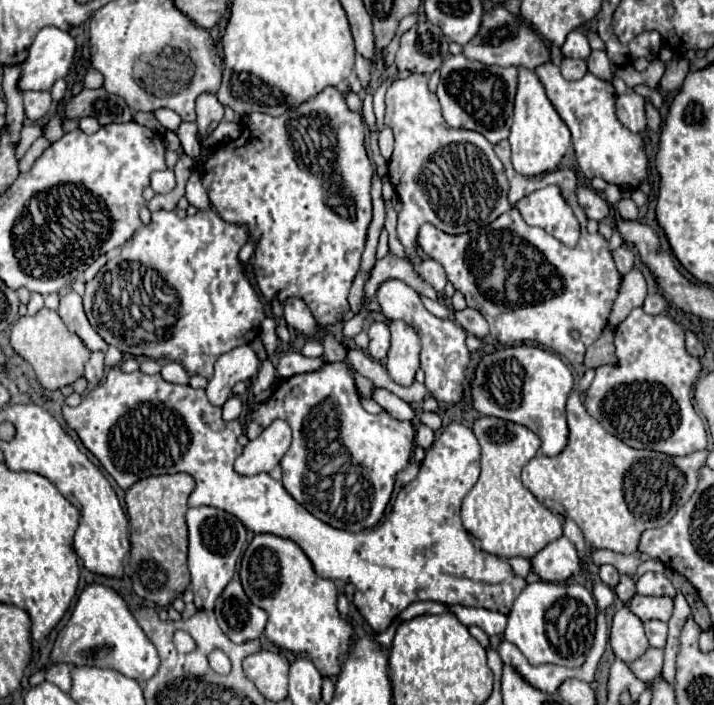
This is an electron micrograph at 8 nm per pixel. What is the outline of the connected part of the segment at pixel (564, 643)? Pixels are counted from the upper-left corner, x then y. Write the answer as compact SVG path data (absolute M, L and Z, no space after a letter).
M533 582L527 584L513 602L503 638L515 644L533 666L557 664L565 668L581 668L593 646L595 616L595 598L583 584L573 582L565 586L557 582Z

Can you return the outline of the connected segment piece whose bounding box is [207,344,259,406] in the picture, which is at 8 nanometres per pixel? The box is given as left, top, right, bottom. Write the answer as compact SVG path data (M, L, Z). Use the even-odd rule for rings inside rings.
M237 346L223 354L215 362L215 374L207 386L207 398L211 404L223 406L231 396L231 388L239 380L251 380L259 370L259 360L251 346Z

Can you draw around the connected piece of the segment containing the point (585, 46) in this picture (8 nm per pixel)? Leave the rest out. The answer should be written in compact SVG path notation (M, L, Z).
M569 32L565 44L561 46L561 52L565 58L589 58L591 54L591 48L589 48L589 42L587 42L587 36L583 32Z

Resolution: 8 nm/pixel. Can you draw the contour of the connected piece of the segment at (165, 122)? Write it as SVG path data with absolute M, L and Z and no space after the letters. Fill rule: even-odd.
M161 108L161 110L153 112L153 114L155 114L155 118L161 122L161 126L167 128L167 130L177 130L179 124L183 122L181 116L177 116L177 112L173 112L173 110L169 110L169 108Z

